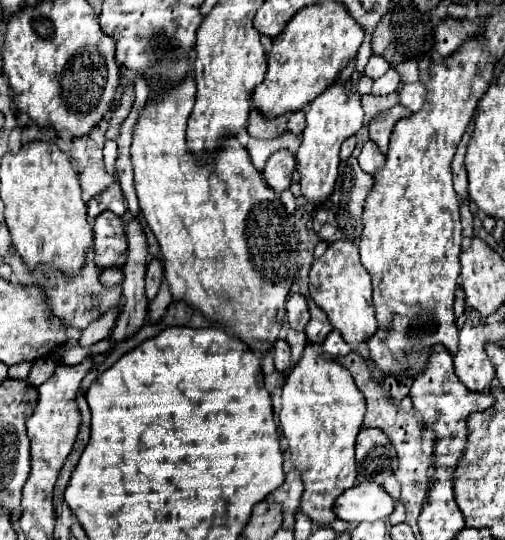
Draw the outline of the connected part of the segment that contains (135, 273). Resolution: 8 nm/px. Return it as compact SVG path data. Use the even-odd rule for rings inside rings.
M123 216L123 228L125 228L125 236L127 236L127 262L123 266L123 282L121 282L121 288L123 288L123 308L117 316L117 322L115 322L115 328L113 328L113 340L115 342L121 342L129 336L133 336L143 324L145 324L145 318L147 318L147 296L145 296L145 268L147 268L147 256L149 256L149 246L147 246L147 236L143 232L143 226L141 226L141 218L137 216Z

